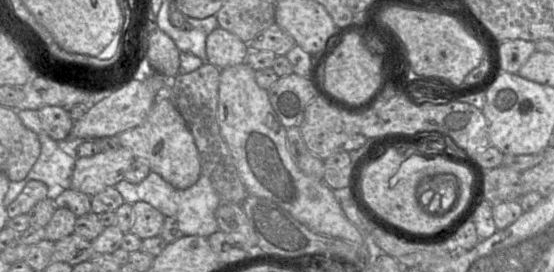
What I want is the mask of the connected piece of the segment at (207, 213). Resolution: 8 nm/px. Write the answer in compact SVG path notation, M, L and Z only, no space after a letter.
M153 171L138 184L132 184L123 179L115 185L115 188L123 197L124 202L134 204L138 201L143 201L152 205L165 217L175 218L184 236L198 235L209 237L219 231L215 211L221 204L221 198L210 179L202 174L194 185L183 190L174 188Z

